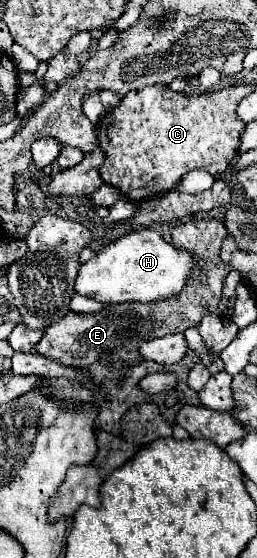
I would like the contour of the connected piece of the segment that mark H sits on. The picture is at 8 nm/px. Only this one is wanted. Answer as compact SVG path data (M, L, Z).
M151 228L137 230L117 238L97 252L95 258L81 264L75 278L75 292L81 296L91 296L103 304L155 302L177 294L189 282L193 266L193 256L167 244L159 232Z

